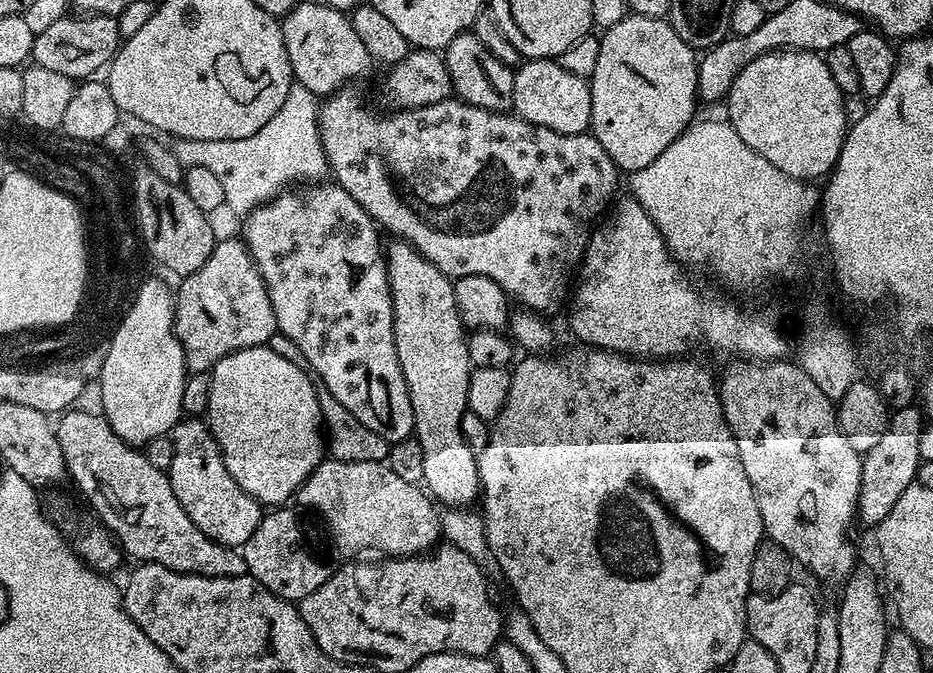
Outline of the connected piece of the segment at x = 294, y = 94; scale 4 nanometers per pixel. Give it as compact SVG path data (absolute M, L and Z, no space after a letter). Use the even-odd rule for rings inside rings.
M293 81L278 114L249 138L176 140L171 150L183 169L203 166L213 171L225 190L227 211L242 218L295 185L292 184L295 181L314 184L327 175L328 159L321 144L319 105L319 99L312 91Z

